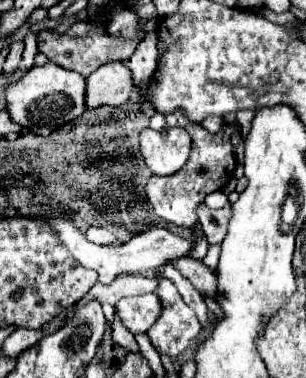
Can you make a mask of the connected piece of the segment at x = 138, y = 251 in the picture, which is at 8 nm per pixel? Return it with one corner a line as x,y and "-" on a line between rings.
46,219
46,223
50,223
50,227
54,229
54,233
62,239
62,243
66,243
66,247
70,249
70,253
74,255
74,259
78,263
82,263
84,267
88,269
94,269
98,273
98,281
104,283
104,285
110,285
118,275
122,273
140,273
140,271
150,271
150,269
156,269
160,265
166,265
168,261
174,261
178,257
186,257
192,253
198,233
194,231
190,239
182,239
177,235
172,234
164,227
152,227
148,229
146,233
142,235
136,235
132,237
128,243
124,245
110,245
110,247
104,247
104,245
94,245
90,243
68,219

